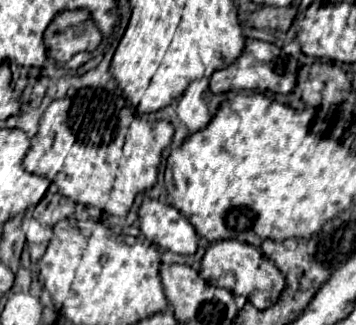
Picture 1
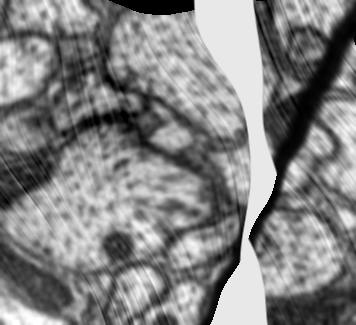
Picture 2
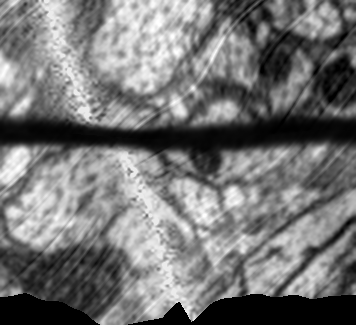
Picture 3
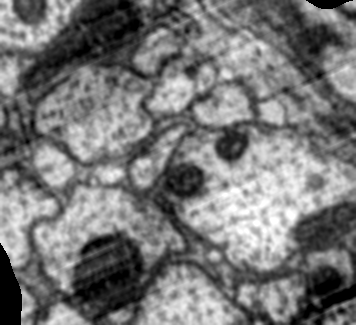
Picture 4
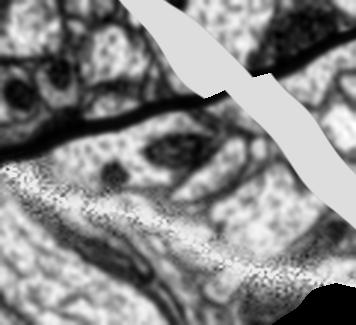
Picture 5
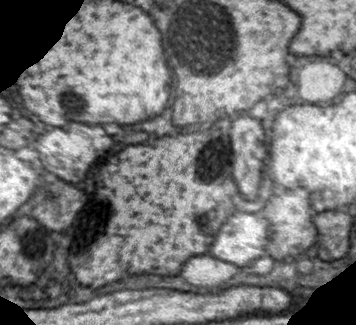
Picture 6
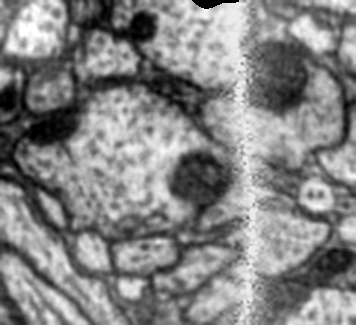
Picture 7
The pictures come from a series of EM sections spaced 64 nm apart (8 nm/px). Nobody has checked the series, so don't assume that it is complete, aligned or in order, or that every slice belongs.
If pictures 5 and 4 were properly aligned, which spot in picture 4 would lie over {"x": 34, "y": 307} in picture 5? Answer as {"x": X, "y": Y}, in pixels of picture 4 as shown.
{"x": 345, "y": 22}

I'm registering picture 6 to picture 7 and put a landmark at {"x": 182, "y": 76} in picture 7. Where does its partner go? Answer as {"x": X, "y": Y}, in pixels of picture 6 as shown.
{"x": 141, "y": 110}

